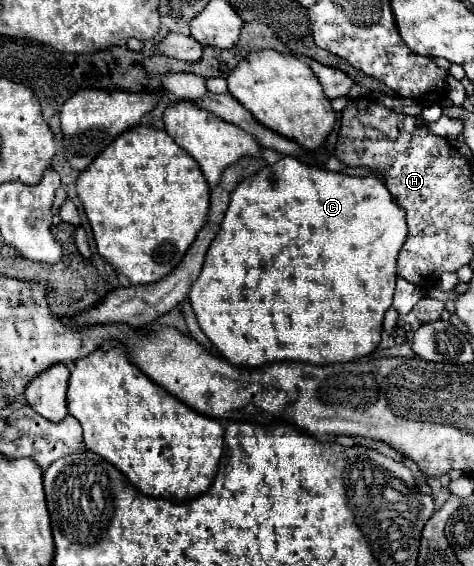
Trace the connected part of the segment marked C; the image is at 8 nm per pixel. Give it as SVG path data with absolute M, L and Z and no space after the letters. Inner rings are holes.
M282 157L274 165L268 165L256 175L240 181L232 191L230 207L222 219L220 231L216 233L214 241L208 247L202 273L190 287L188 299L190 299L192 311L198 319L200 329L218 349L219 354L238 367L262 367L266 363L276 363L276 361L326 365L326 363L352 361L352 359L364 357L372 353L380 341L384 313L392 305L392 293L396 283L396 257L406 241L406 231L408 227L406 227L404 211L392 201L390 191L376 177L372 175L352 177L352 175L306 165L296 157Z

